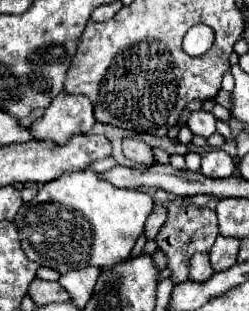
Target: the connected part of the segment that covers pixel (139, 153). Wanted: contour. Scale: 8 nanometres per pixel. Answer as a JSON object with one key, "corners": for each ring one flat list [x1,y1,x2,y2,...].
{"corners":[[126,138,122,142,122,146,124,146,124,156,128,160,138,162,138,164,146,164,146,166,154,166,156,158,152,154,152,148,146,142,142,142,138,138]]}

